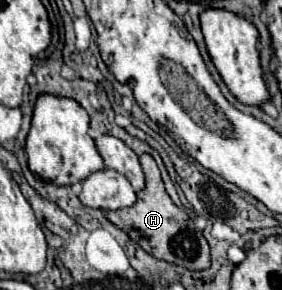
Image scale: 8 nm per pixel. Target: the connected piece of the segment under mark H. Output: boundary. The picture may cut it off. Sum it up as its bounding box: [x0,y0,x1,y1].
[107,153,211,271]

